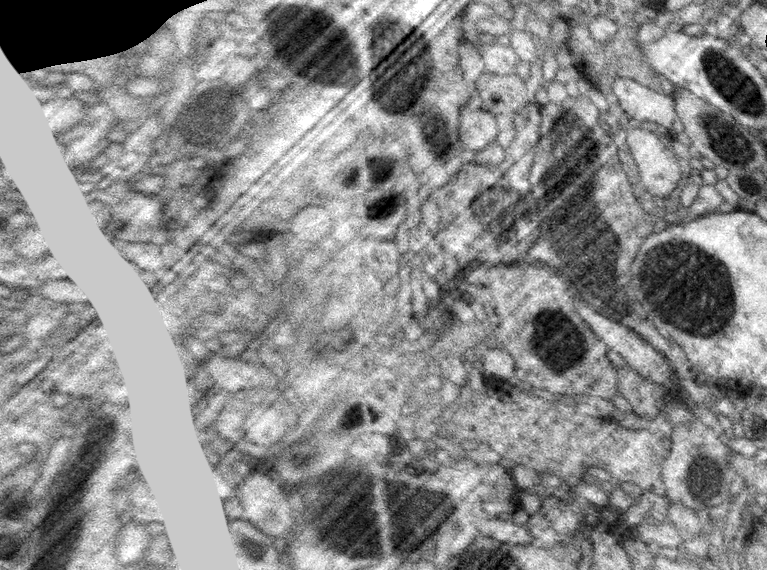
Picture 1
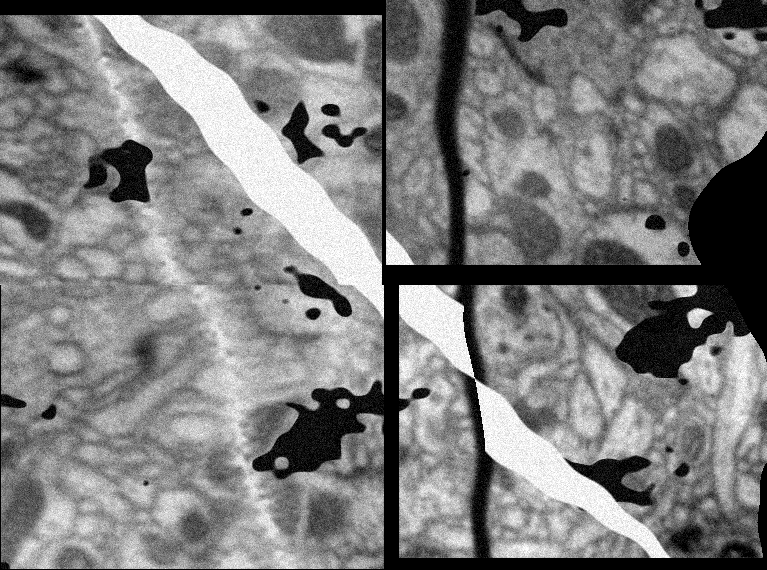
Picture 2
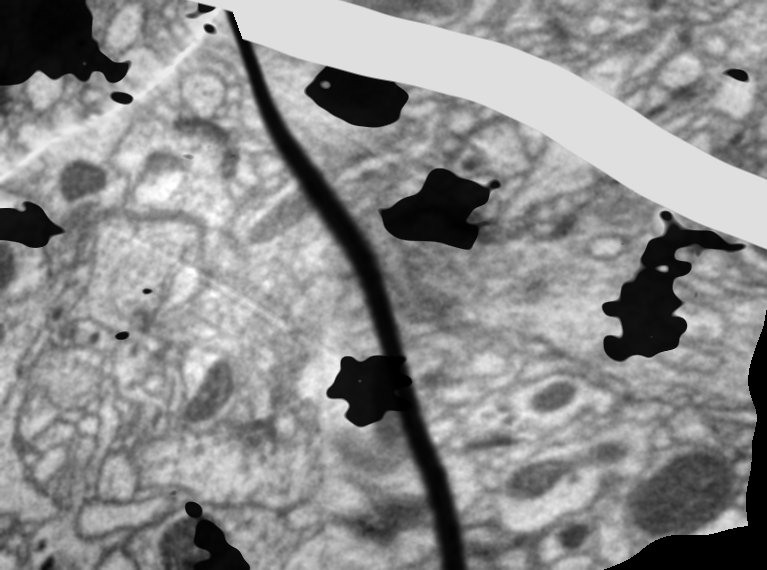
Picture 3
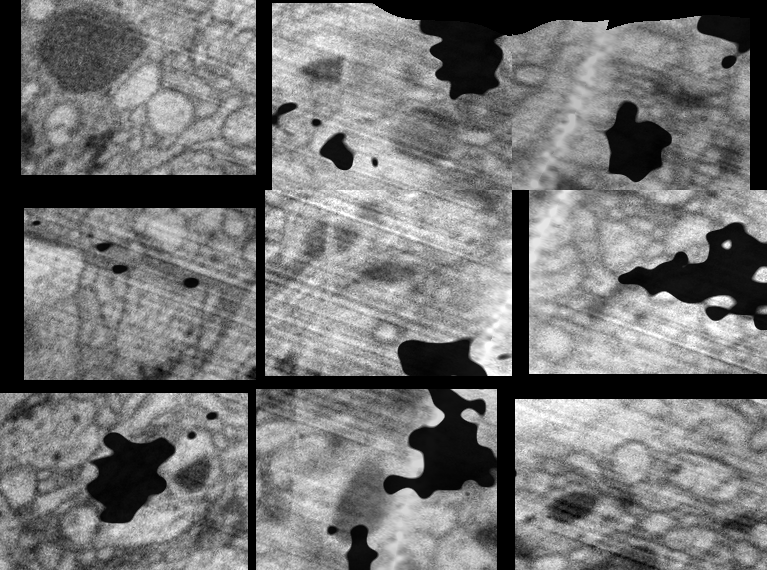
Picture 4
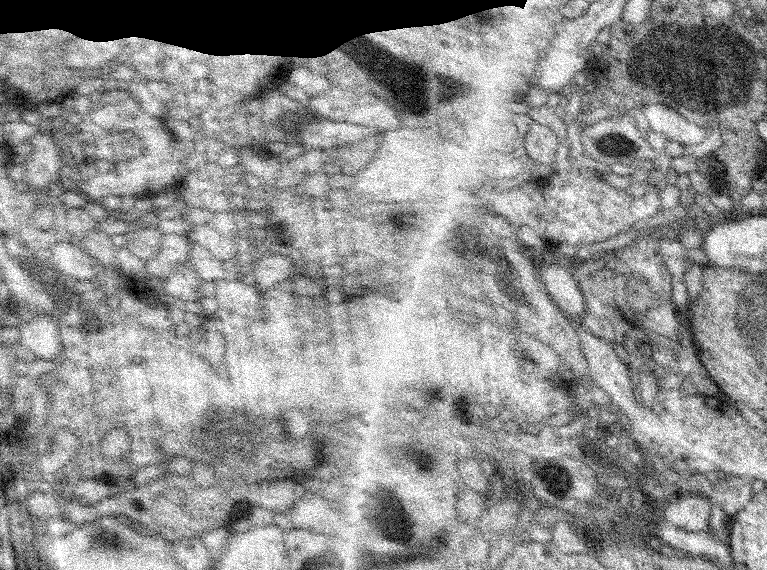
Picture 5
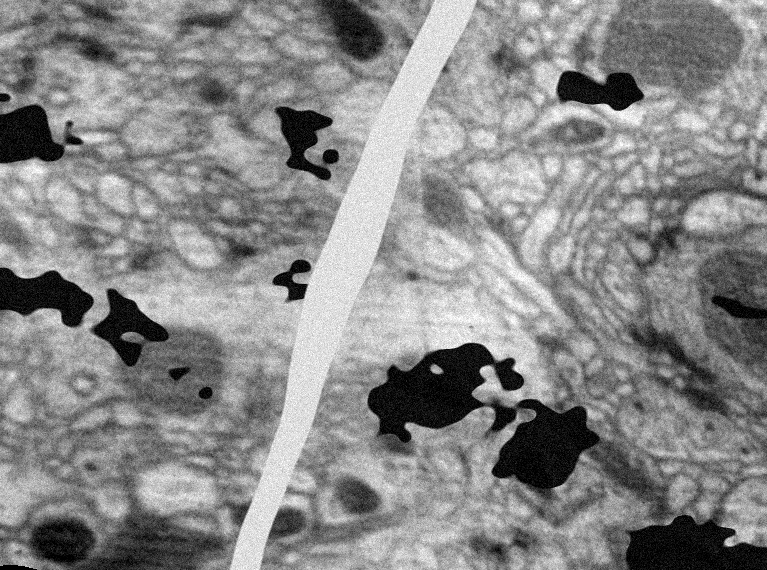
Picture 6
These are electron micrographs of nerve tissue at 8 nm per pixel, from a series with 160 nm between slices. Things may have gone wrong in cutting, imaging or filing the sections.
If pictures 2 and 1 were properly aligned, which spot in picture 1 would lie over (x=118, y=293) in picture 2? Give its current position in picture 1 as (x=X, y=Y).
(x=170, y=300)

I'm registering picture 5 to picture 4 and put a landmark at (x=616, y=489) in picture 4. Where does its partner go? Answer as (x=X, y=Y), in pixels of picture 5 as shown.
(x=137, y=467)

